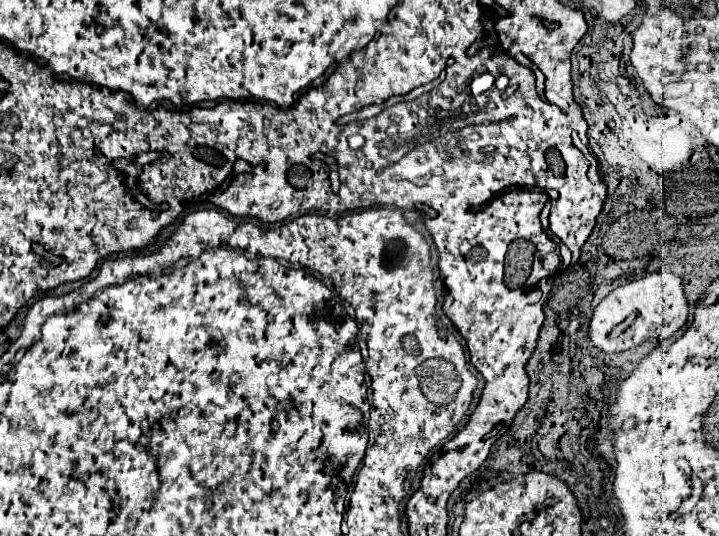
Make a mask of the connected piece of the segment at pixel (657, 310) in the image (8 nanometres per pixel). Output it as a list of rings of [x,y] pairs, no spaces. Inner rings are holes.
[[[668,271],[650,273],[642,279],[616,287],[596,309],[590,321],[592,343],[606,353],[620,353],[648,339],[668,339],[688,321],[688,299],[682,279]]]

